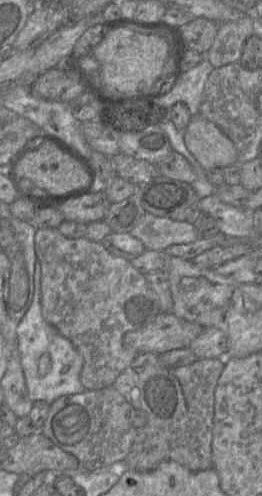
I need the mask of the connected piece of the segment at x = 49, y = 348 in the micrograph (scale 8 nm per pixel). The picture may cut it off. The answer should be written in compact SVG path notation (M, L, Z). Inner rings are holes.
M36 257L33 277L33 299L30 307L16 329L17 350L30 400L33 403L36 401L45 401L50 404L62 396L82 393L86 391L86 389L80 381L80 374L83 368L83 358L75 349L71 341L62 336L53 326L47 323L42 316L40 279L41 267ZM44 354L49 355L51 366L46 375L40 376L38 372L38 362Z

